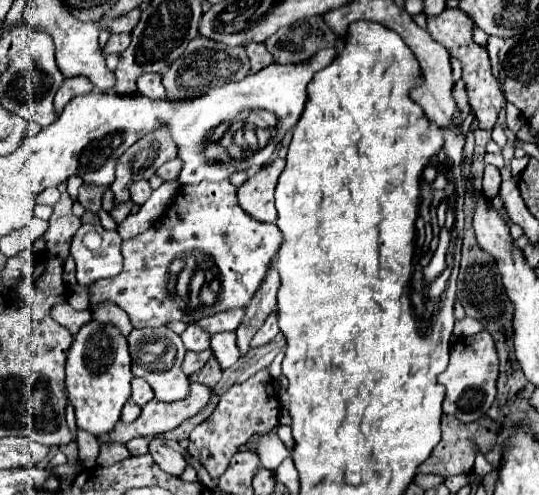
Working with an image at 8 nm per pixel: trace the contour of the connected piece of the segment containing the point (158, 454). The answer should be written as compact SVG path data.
M161 438L149 442L149 452L151 452L153 460L155 460L165 472L169 472L169 474L173 474L173 476L181 476L183 470L187 468L185 458L183 458L179 452L165 448Z

